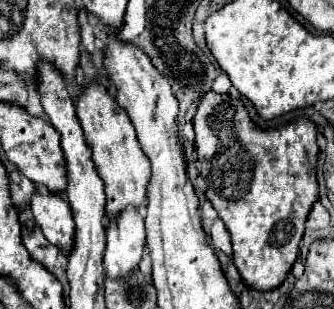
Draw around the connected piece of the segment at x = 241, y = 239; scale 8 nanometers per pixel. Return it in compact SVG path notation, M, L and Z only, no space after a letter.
M208 92L198 104L198 112L194 116L194 132L200 176L206 182L206 198L212 202L218 218L224 220L228 232L232 234L234 266L252 290L266 292L278 288L298 258L308 212L318 200L316 124L302 116L280 128L254 128L240 98Z

